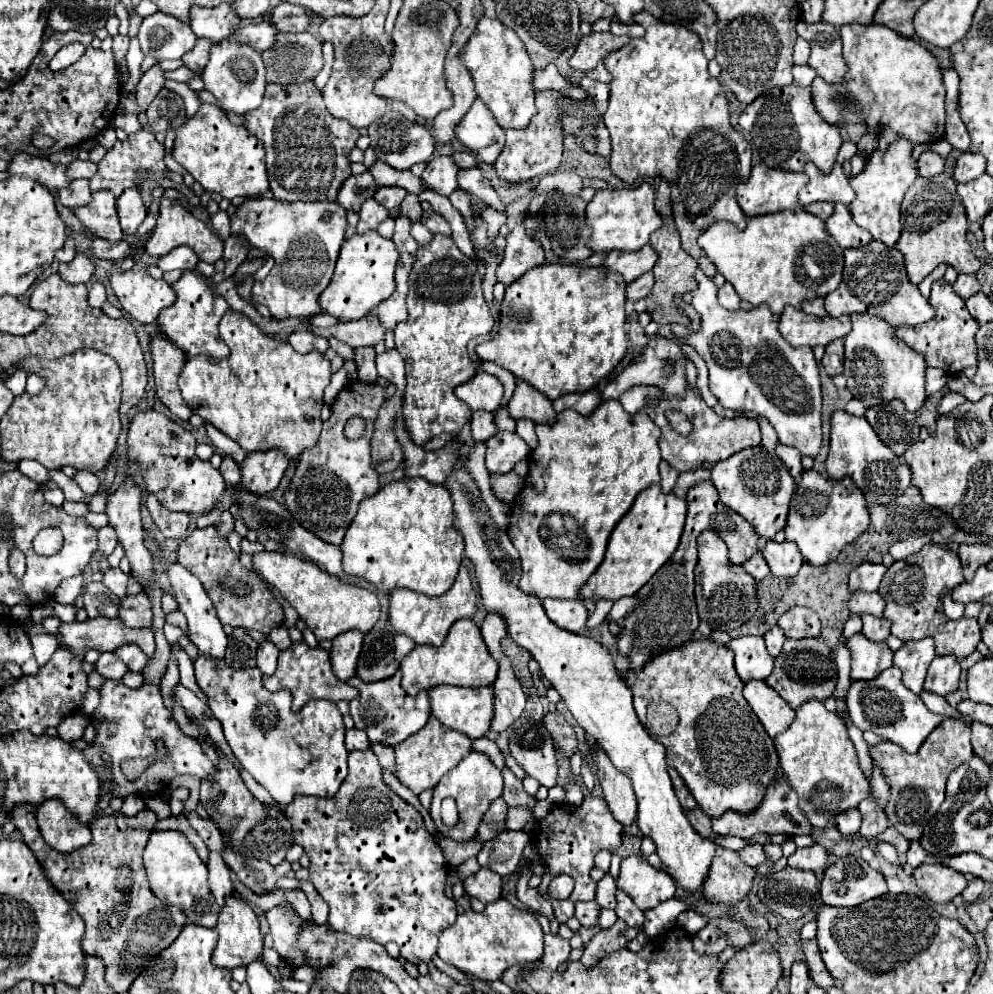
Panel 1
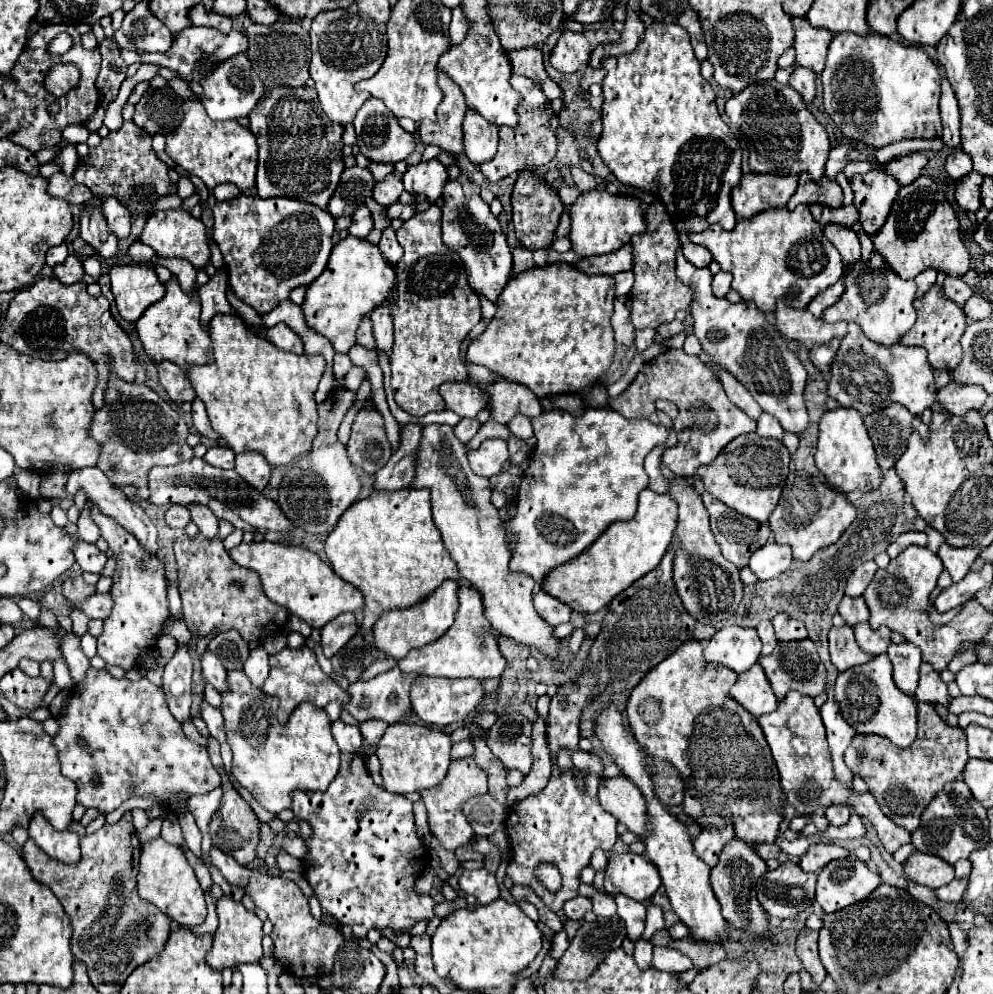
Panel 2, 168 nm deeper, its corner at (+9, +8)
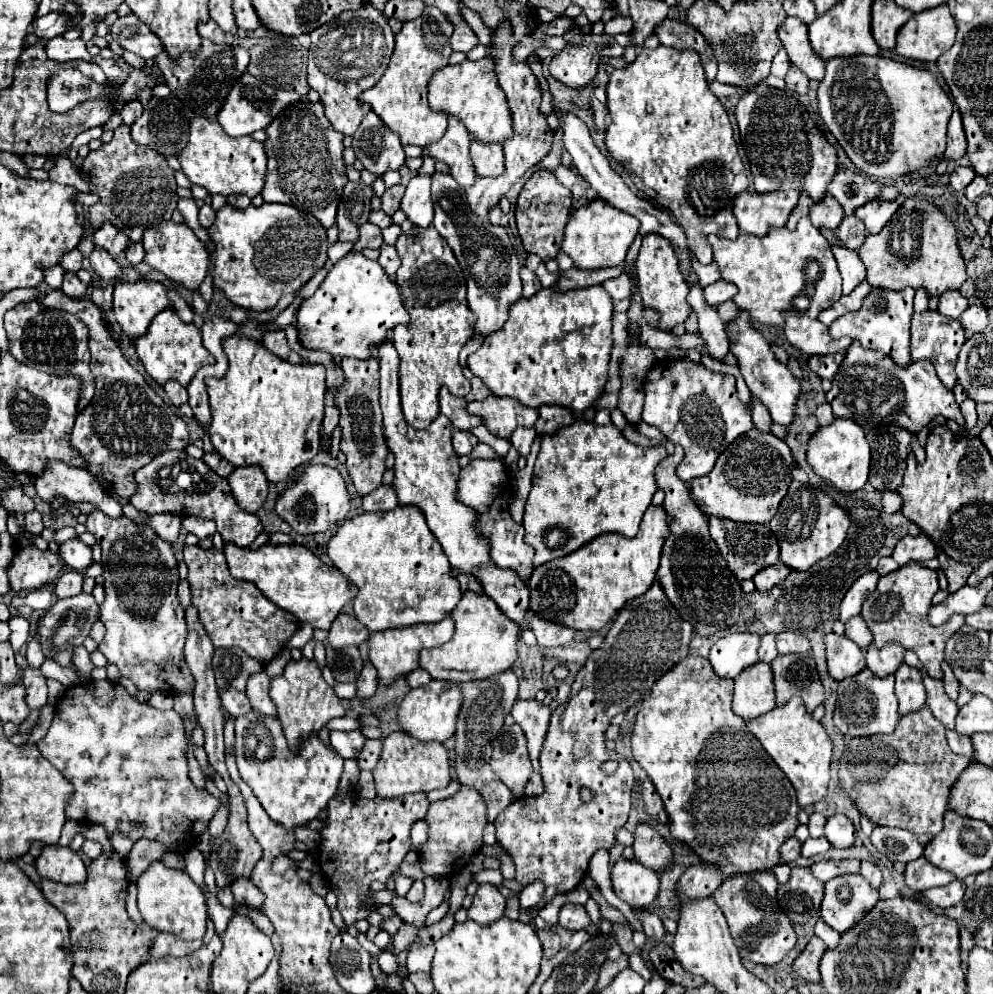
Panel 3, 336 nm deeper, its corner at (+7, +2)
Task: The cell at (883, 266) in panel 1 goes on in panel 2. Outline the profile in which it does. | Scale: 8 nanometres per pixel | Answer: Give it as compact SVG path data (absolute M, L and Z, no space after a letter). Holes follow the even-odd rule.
M873 251L869 261L857 261L845 271L845 291L837 303L823 311L823 319L827 319L827 323L835 323L841 319L855 321L871 341L893 345L915 323L915 291L917 285L913 281L899 279L899 275L895 275L883 255L879 251Z

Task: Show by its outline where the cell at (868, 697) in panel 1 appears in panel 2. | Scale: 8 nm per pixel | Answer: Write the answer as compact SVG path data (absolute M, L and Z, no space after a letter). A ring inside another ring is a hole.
M877 655L867 665L851 667L839 673L835 681L835 699L841 705L841 713L857 733L873 733L891 739L895 747L911 747L917 733L917 705L919 701L893 683L889 657Z

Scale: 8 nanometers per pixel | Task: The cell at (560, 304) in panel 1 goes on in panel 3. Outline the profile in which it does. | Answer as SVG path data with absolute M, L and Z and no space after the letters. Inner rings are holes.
M601 285L569 293L541 289L533 299L521 299L513 305L509 321L497 333L491 333L473 355L469 355L469 369L497 397L511 397L533 409L539 409L541 405L559 405L571 411L585 411L603 393L609 377L609 355L613 347L611 317L613 299Z

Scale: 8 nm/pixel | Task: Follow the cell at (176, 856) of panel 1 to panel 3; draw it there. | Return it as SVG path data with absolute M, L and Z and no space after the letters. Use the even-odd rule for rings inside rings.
M155 861L147 871L141 873L135 885L137 885L137 907L147 925L151 925L161 933L177 935L183 941L195 941L205 935L207 929L205 897L185 871L169 869L161 861Z

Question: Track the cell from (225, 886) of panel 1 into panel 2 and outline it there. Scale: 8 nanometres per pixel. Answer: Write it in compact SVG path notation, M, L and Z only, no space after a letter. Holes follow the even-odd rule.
M211 889L205 891L205 901L207 901L209 915L207 915L207 919L203 921L203 925L199 925L199 927L193 929L193 933L197 933L197 935L203 935L203 933L213 935L213 933L215 933L215 927L217 927L217 913L215 913L215 905L213 905L213 897L211 897Z

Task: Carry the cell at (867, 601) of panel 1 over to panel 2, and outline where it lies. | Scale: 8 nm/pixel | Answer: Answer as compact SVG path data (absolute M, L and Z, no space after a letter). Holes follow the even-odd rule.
M843 597L839 603L839 613L847 621L849 627L855 627L855 623L869 621L869 607L863 601L863 597Z

